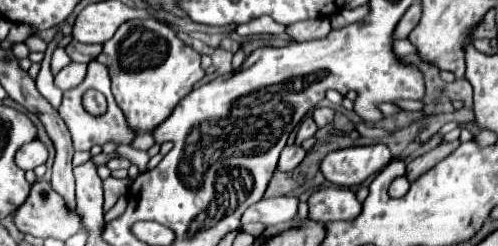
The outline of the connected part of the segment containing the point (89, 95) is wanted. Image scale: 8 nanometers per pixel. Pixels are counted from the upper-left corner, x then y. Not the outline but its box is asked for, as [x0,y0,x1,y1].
[83,91,107,115]

